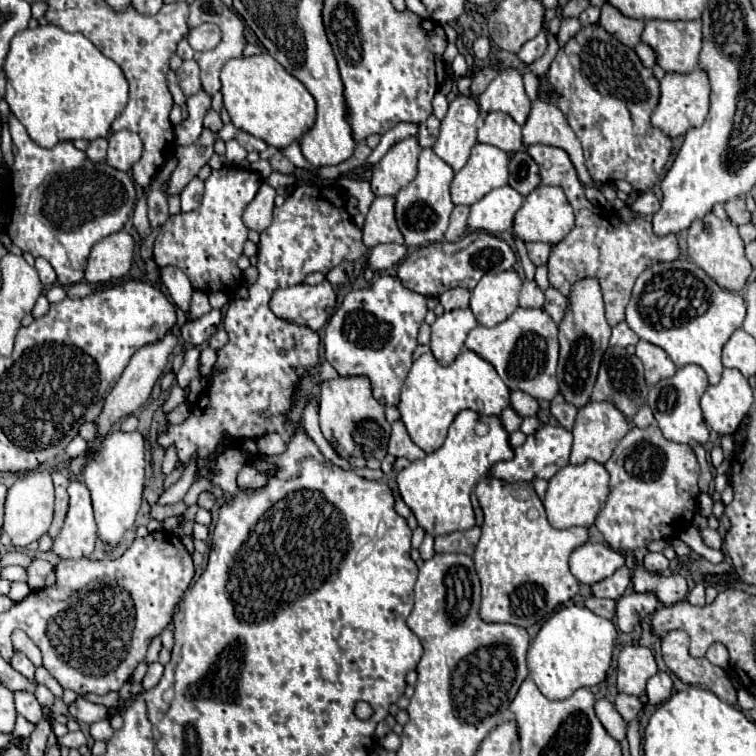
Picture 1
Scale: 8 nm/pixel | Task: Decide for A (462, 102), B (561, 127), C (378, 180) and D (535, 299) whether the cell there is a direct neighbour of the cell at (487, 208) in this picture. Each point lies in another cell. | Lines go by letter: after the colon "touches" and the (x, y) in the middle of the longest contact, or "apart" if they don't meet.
A: apart
B: apart
C: apart
D: apart

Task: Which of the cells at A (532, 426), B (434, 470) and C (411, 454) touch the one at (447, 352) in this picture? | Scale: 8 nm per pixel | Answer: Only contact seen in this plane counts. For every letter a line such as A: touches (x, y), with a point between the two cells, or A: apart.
A: apart
B: apart
C: apart

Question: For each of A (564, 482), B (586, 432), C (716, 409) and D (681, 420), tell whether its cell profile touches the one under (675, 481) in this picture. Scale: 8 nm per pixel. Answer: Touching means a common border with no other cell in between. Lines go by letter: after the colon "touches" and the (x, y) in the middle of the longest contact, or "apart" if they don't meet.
A: touches (607, 495)
B: touches (617, 443)
C: apart
D: touches (667, 438)

